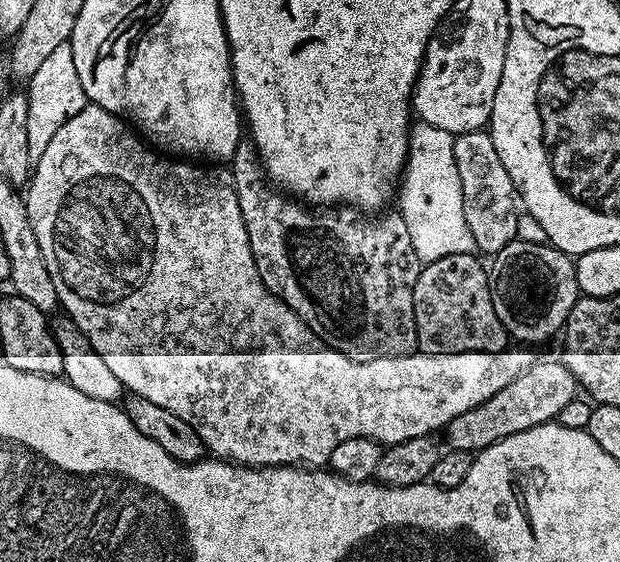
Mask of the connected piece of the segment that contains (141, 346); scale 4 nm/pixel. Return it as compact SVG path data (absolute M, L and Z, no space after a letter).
M88 102L87 106L81 109L81 113L69 117L69 121L65 121L65 125L61 125L61 129L57 129L57 133L49 140L49 145L45 145L45 153L41 153L41 157L34 160L30 180L25 187L25 198L29 220L32 221L33 231L37 235L37 242L41 247L41 256L43 256L45 265L48 266L49 274L53 279L53 284L56 286L57 297L62 310L75 322L77 329L81 329L81 333L85 333L85 337L89 337L89 345L93 345L93 349L101 357L101 361L105 361L105 365L109 365L109 373L114 373L117 376L117 381L121 381L130 394L145 397L149 401L153 401L153 405L161 405L161 409L169 409L169 413L177 413L177 417L181 417L181 421L185 421L198 433L204 448L212 456L236 465L257 468L306 465L311 469L319 469L330 460L333 449L337 449L337 445L341 445L341 441L349 441L349 437L365 437L377 441L380 445L390 445L409 441L409 437L431 435L435 433L438 427L439 430L446 428L447 424L453 421L453 417L457 417L461 413L469 413L469 409L481 405L481 401L489 401L489 397L493 397L493 393L505 389L505 385L509 385L509 381L521 377L521 373L525 373L525 369L529 369L537 361L537 355L531 352L534 350L524 349L519 345L512 346L505 351L466 351L465 353L425 353L419 351L410 355L385 357L373 361L353 361L349 357L345 357L345 353L327 347L309 330L305 321L301 321L301 317L297 317L297 313L293 313L293 309L286 307L261 281L261 277L257 273L257 265L253 261L253 249L249 249L249 233L245 233L245 221L241 217L241 205L237 201L237 193L230 170L223 165L200 165L195 161L180 161L178 158L168 157L166 154L160 153L148 146L120 116L101 109L96 103Z

